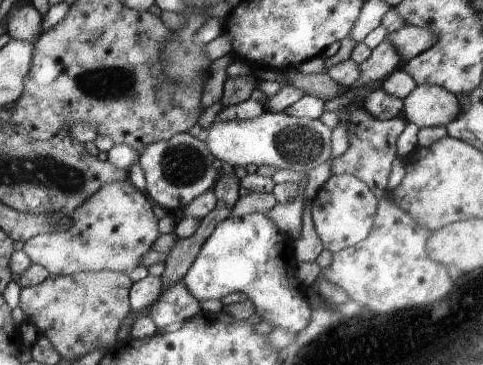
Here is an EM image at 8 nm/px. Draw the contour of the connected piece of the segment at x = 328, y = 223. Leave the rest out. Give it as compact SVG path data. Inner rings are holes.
M332 174L311 201L310 217L324 249L332 254L362 241L371 231L379 198L365 182L348 174Z

